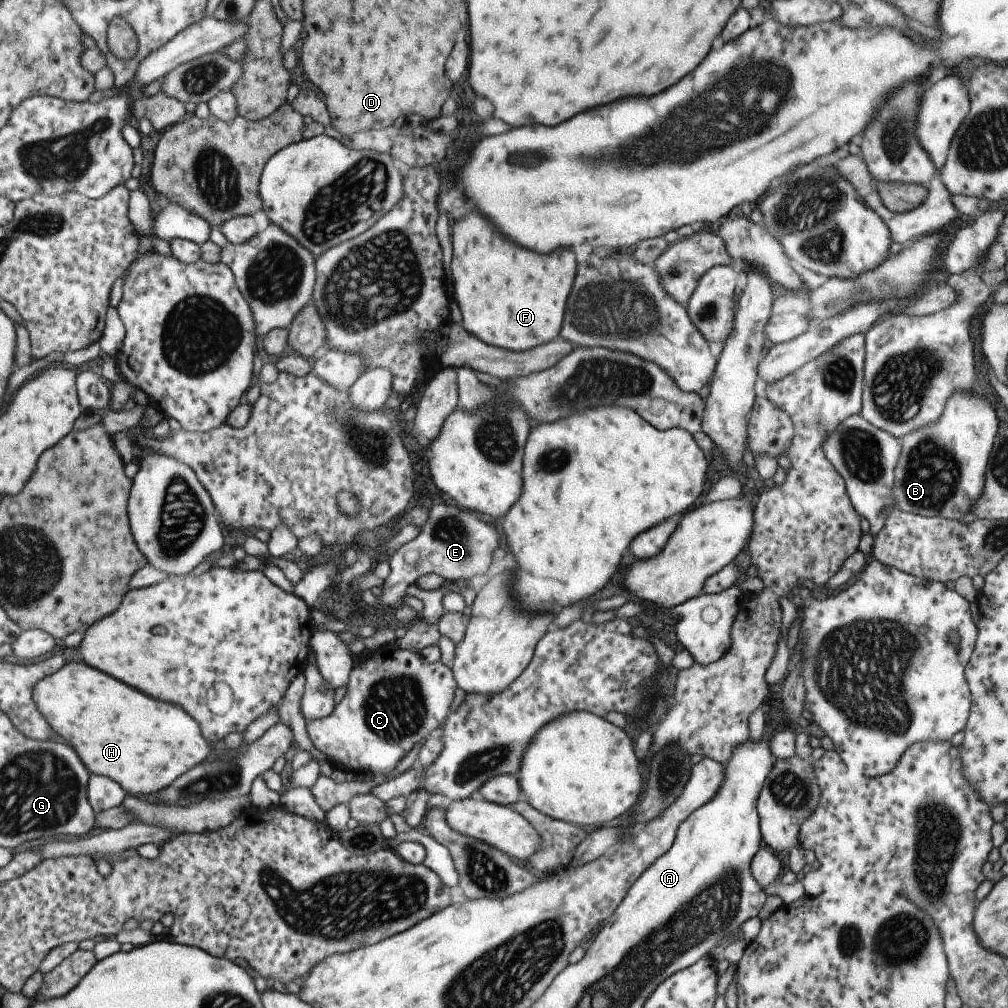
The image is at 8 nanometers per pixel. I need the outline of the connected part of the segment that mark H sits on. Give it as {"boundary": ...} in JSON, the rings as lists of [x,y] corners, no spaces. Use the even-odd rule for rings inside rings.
{"boundary":[[[82,661],[64,663],[53,674],[35,682],[31,688],[31,698],[47,726],[55,732],[55,738],[65,740],[64,743],[75,751],[77,758],[81,758],[87,772],[111,778],[127,795],[152,797],[190,768],[215,756],[219,751],[219,748],[210,749],[207,746],[199,726],[186,712],[183,712],[183,708],[159,702],[151,696],[145,696],[143,692],[137,692],[135,688],[127,688],[127,684],[107,676]],[[111,716],[119,716],[119,720],[111,724],[109,720]]]}

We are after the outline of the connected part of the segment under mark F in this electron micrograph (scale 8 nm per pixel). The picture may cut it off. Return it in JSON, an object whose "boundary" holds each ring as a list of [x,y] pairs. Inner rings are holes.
{"boundary":[[[469,212],[465,218],[453,224],[451,228],[451,278],[453,278],[453,294],[461,312],[461,326],[467,334],[471,334],[491,346],[521,352],[529,350],[537,344],[549,342],[559,334],[563,322],[565,300],[571,290],[571,282],[575,276],[575,258],[569,250],[557,250],[547,256],[537,256],[529,250],[521,250],[519,246],[503,240],[487,222],[475,212]]]}

